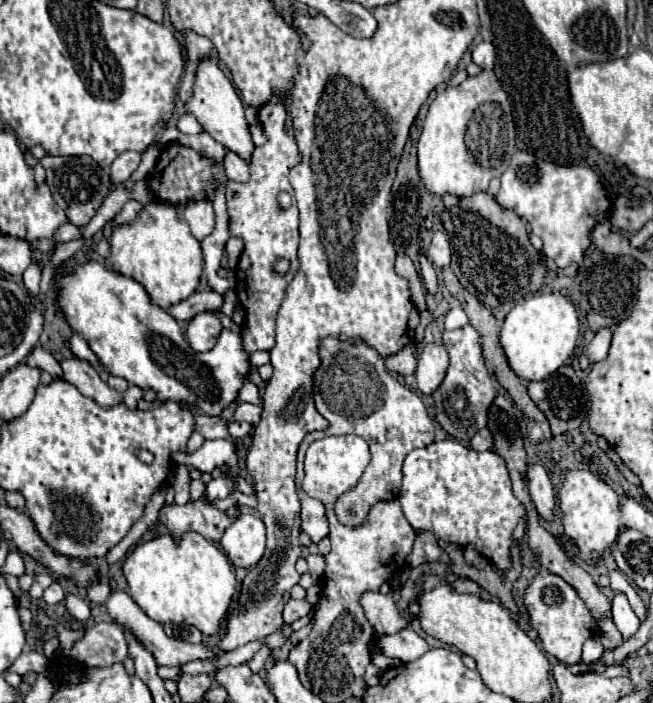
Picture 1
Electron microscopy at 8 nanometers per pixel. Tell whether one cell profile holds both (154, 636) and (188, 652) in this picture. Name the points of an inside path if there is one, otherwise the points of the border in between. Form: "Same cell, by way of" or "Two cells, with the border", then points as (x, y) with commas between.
Same cell, by way of (171, 644)

